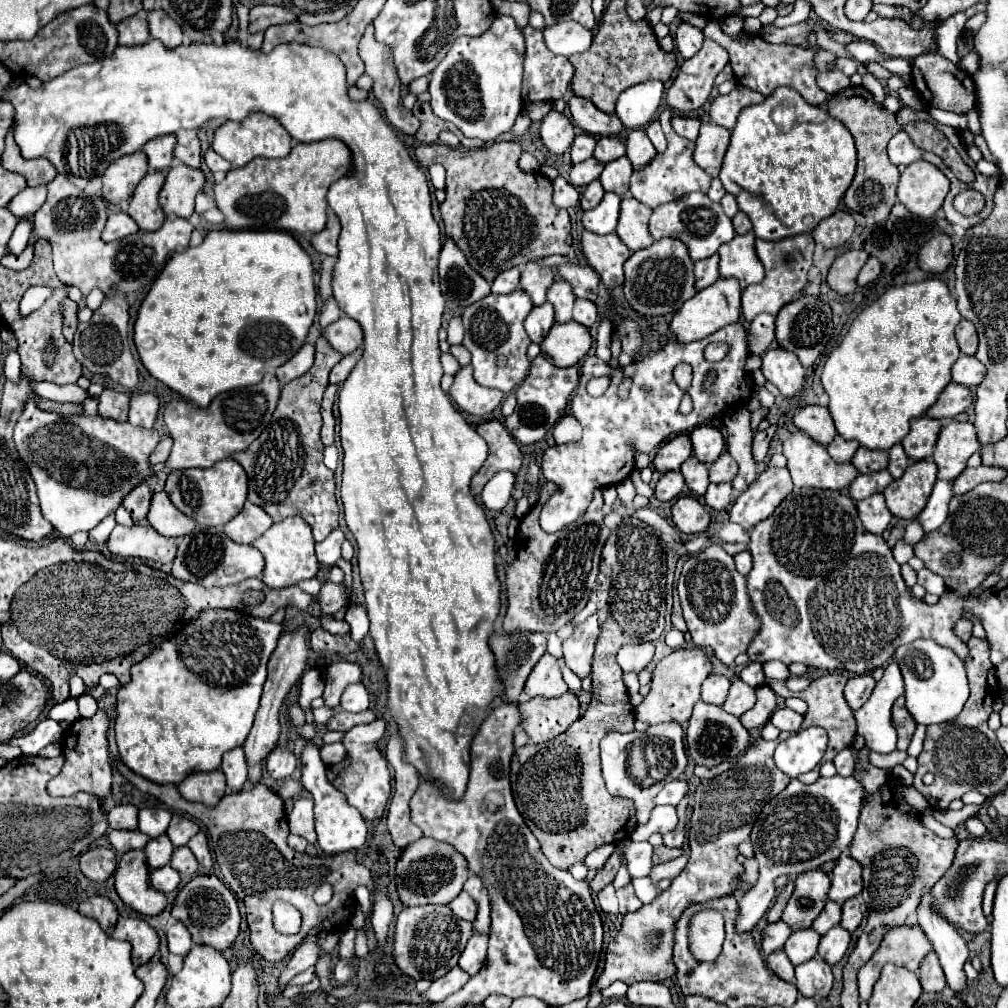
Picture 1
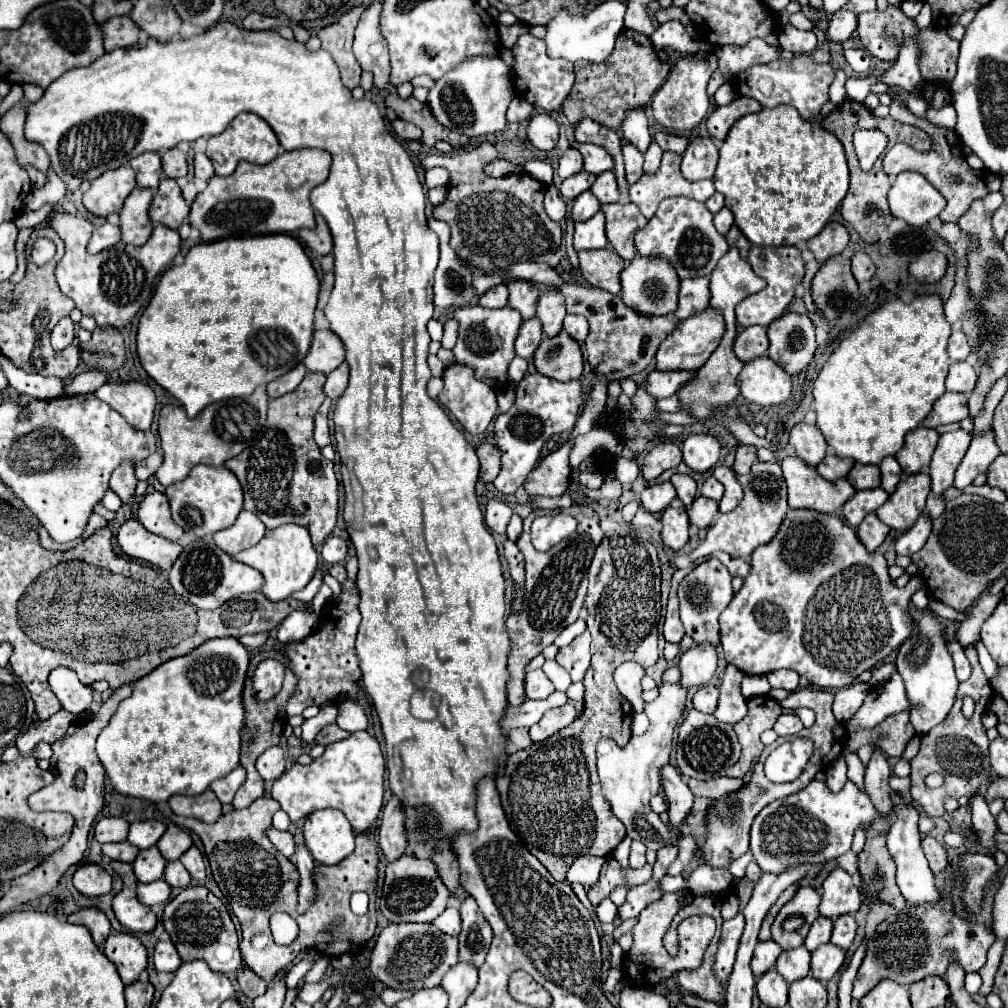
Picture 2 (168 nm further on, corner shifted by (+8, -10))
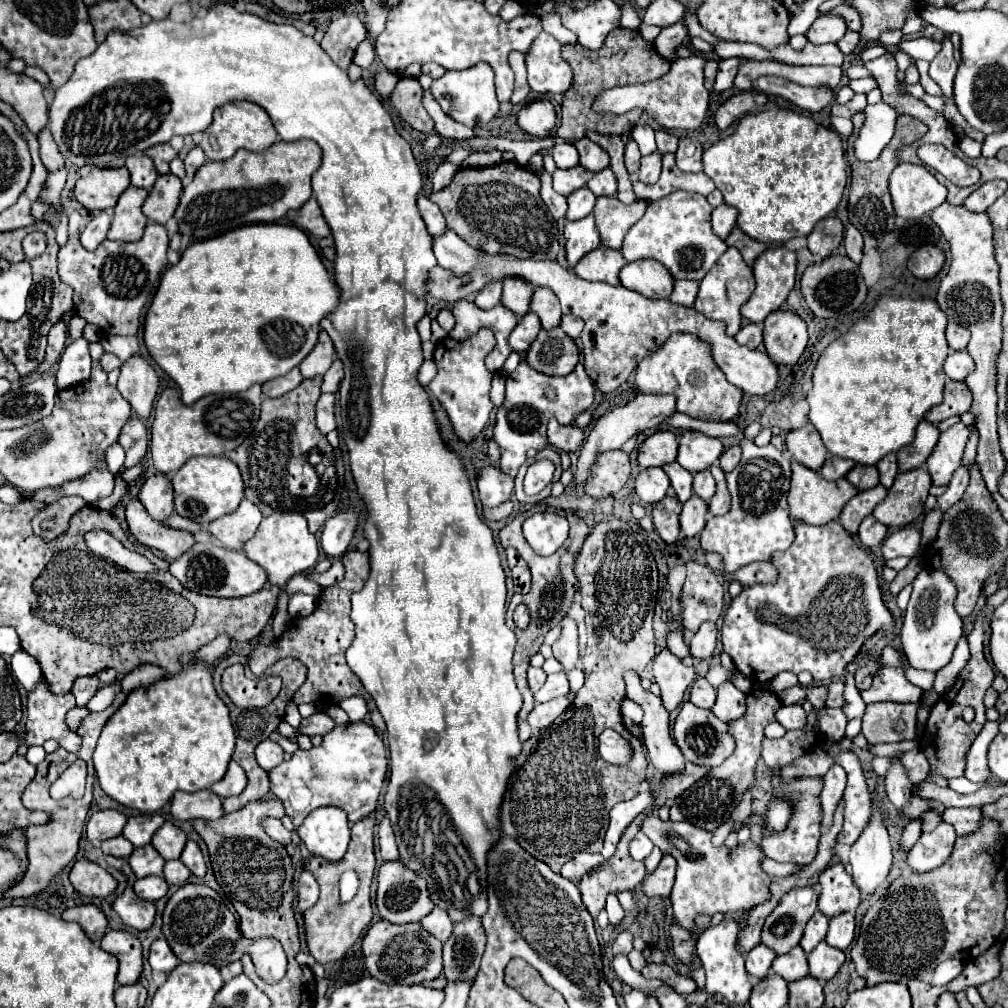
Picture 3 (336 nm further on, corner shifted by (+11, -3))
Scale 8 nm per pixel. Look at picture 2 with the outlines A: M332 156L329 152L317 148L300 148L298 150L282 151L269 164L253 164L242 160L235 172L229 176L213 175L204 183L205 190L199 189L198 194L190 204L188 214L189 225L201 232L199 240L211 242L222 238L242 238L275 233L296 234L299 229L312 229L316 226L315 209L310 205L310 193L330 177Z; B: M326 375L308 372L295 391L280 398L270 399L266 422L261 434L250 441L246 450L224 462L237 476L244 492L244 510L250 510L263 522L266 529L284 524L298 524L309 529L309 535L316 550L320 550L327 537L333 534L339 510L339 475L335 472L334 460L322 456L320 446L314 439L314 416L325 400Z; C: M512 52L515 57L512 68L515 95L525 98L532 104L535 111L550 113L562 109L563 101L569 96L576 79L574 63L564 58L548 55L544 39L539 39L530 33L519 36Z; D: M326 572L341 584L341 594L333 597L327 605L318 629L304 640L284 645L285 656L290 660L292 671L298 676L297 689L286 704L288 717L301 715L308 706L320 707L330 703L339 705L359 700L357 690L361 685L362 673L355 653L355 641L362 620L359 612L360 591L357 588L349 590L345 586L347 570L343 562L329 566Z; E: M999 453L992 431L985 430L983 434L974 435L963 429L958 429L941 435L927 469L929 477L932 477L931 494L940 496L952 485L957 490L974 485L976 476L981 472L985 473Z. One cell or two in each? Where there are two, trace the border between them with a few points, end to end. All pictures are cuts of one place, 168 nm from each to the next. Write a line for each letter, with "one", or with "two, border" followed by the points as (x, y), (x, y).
A: one
B: one
C: one
D: one
E: two, border (973, 434), (963, 457), (956, 467), (952, 481), (953, 484)

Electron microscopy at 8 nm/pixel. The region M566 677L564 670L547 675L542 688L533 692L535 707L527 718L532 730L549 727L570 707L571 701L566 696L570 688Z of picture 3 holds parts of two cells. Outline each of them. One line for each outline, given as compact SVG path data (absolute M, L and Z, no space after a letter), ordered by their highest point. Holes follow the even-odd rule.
M564 670L547 675L546 682L540 690L533 692L535 704L548 702L556 697L568 695L570 688Z
M567 696L556 697L548 702L535 704L533 711L528 715L528 723L532 730L545 729L556 722L559 715L562 715L570 707L570 699Z

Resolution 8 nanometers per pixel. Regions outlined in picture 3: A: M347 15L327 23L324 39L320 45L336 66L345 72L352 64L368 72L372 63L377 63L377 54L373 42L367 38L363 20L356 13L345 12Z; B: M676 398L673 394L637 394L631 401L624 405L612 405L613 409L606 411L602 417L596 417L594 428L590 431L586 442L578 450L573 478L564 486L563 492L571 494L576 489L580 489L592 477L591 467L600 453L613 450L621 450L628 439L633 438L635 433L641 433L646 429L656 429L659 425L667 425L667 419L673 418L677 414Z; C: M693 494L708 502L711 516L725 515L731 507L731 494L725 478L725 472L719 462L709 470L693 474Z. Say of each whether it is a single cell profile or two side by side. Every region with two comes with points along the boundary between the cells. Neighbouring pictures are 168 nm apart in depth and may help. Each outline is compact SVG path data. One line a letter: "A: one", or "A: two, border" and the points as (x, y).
A: two, border (366, 37), (355, 48), (352, 58), (353, 63)
B: one
C: two, border (709, 469), (715, 483), (715, 490), (708, 502)

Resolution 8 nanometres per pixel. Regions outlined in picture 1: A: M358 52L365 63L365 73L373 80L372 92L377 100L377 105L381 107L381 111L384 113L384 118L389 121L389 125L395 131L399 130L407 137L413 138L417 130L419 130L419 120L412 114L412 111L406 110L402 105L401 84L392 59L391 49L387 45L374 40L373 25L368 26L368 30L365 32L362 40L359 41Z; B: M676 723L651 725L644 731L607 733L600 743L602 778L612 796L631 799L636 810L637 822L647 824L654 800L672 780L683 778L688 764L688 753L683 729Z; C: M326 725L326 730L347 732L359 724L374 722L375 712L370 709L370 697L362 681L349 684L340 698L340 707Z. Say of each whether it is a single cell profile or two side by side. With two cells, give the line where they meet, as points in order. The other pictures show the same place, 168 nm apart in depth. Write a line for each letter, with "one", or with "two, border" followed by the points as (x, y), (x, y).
A: one
B: one
C: two, border (339, 708), (353, 712), (369, 709)

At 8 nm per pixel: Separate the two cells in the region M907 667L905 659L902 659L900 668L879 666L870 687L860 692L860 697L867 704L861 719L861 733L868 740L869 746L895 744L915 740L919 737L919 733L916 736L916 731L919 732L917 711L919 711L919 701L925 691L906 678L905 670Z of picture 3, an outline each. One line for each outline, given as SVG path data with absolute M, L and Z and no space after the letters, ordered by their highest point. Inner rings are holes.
M902 659L900 668L879 666L870 687L860 692L864 703L919 703L925 691L906 678L907 667L905 659Z
M878 702L867 704L865 709L861 733L869 746L918 739L919 703Z

